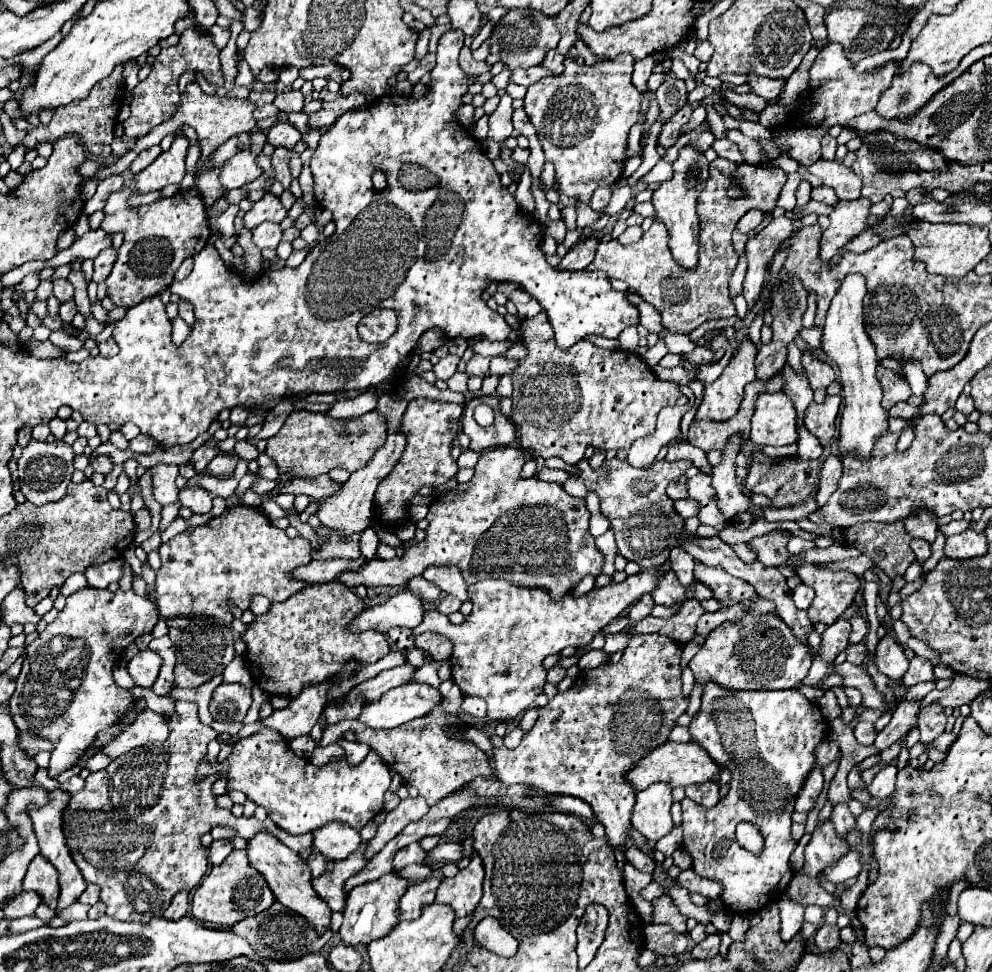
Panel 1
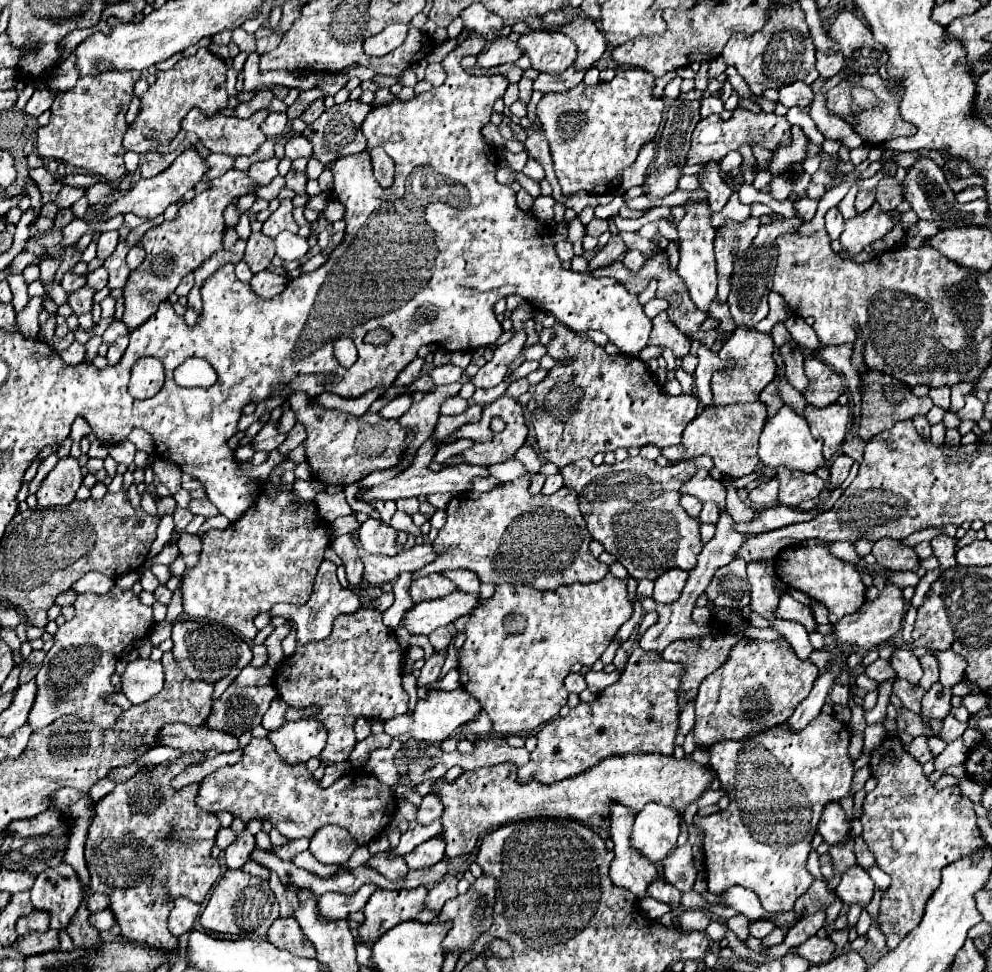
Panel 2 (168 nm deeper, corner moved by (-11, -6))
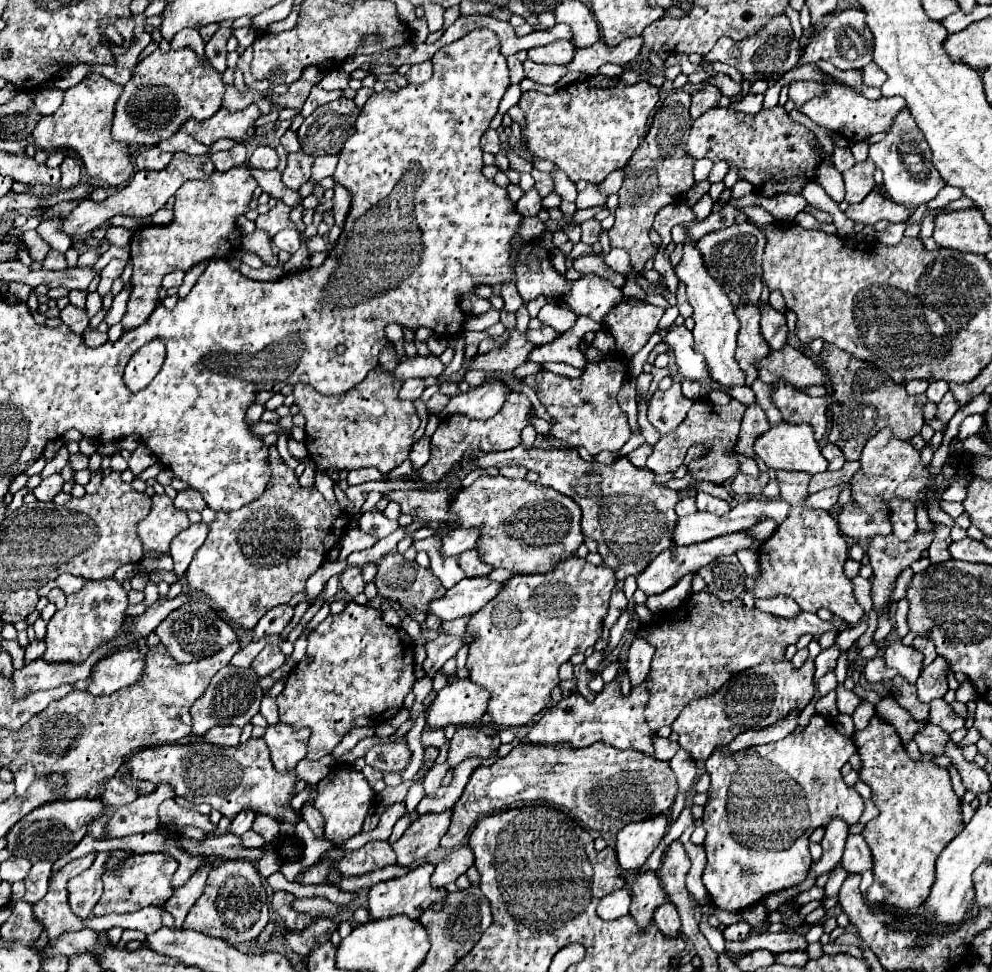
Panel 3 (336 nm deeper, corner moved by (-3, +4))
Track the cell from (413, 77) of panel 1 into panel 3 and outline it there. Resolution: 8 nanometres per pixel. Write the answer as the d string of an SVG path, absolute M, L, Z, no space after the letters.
M431 61L411 65L405 77L407 77L407 83L425 83L427 79L431 79Z

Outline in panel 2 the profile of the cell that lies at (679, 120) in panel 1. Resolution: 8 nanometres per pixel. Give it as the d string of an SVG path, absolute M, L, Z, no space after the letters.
M737 107L729 121L721 121L719 115L709 115L707 119L701 119L693 131L687 163L699 165L699 163L707 163L713 159L721 161L729 151L737 151L739 145L743 145L743 143L749 143L749 145L757 143L757 145L763 145L773 151L779 143L791 141L789 129L791 129L791 123L785 117L779 117L775 113L765 113L765 111L753 113L751 109L745 109L745 107Z

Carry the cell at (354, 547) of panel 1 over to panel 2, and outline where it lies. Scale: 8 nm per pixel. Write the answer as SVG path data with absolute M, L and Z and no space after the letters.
M367 519L363 523L363 549L365 553L381 553L381 555L393 555L401 549L413 547L415 541L407 541L405 547L395 549L395 531L389 525L383 525L381 519Z

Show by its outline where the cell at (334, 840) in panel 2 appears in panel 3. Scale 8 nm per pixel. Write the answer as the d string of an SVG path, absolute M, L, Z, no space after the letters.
M305 801L303 803L301 817L303 817L303 821L307 821L307 825L313 829L313 833L317 837L323 837L323 815L313 807L311 801Z

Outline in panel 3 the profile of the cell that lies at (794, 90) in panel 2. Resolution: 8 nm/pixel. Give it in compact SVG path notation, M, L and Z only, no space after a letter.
M795 81L789 89L789 99L795 101L795 109L801 109L801 105L813 97L825 95L825 87L815 81Z

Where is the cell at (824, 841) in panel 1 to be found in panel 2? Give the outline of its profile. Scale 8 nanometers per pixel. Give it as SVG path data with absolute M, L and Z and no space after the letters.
M853 865L841 875L841 883L837 885L837 897L847 905L859 903L865 907L873 897L873 889L875 883L867 875L867 871L859 865Z

